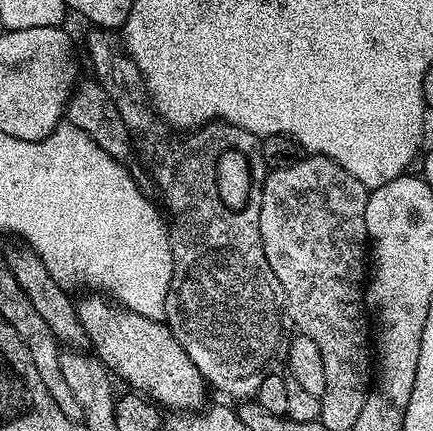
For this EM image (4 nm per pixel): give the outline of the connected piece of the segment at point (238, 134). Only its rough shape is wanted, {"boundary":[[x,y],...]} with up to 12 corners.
{"boundary":[[86,51],[170,215],[165,324],[211,388],[257,396],[286,298],[260,241],[259,136],[181,139],[140,69]]}

